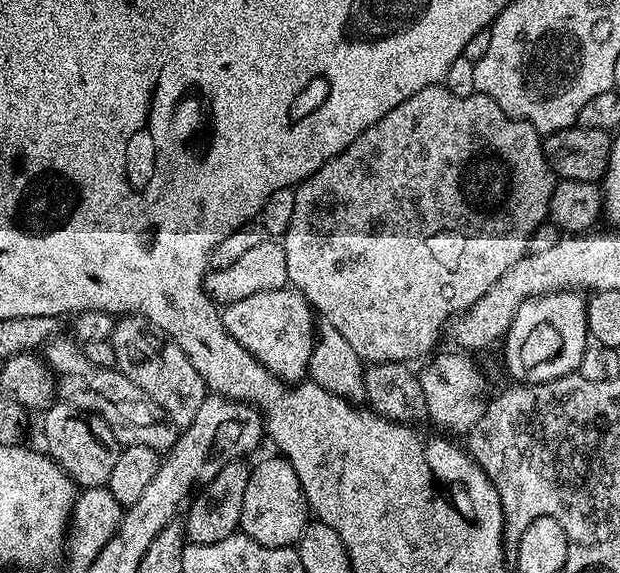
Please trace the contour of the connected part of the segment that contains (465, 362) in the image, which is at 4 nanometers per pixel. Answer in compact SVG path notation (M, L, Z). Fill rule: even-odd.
M450 349L447 355L437 355L435 354L429 360L431 363L420 371L422 388L428 405L428 416L431 420L435 419L446 430L443 432L454 437L462 437L473 429L476 421L480 421L480 417L484 417L488 402L486 379L482 376L481 369L470 360L473 358L469 354Z

